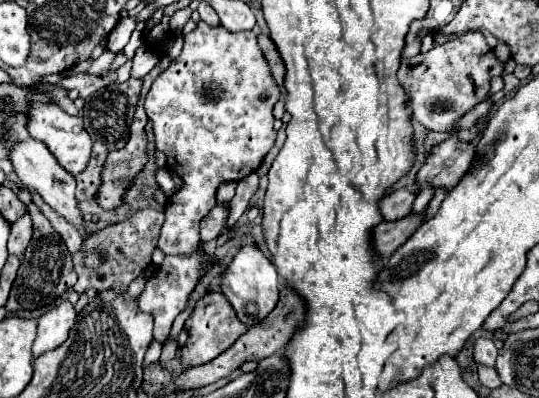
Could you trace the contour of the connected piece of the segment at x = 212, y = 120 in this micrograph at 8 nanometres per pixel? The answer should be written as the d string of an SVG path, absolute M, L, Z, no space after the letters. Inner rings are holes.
M198 21L196 29L184 35L184 49L180 57L154 81L144 101L146 115L154 125L156 149L166 155L166 169L184 181L184 187L168 197L164 209L166 221L160 233L158 249L166 255L194 253L200 245L200 221L216 205L214 195L218 185L226 181L242 181L260 167L276 141L272 107L278 101L278 95L280 91L254 31L232 33L222 25L212 27L206 25L206 21ZM262 93L266 93L268 99L262 99Z

